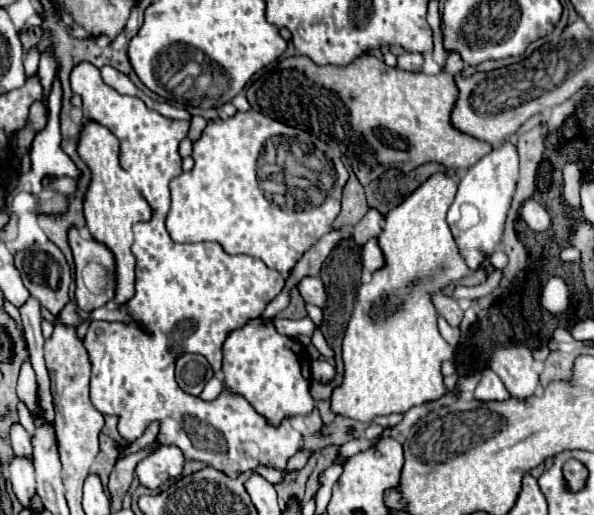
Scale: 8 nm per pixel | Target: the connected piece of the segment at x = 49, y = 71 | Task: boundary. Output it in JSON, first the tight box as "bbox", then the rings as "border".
{"bbox":[38,49,56,95],"border":[[[50,49],[40,55],[38,73],[40,73],[40,79],[42,79],[44,93],[48,95],[48,93],[50,93],[50,87],[52,87],[52,79],[54,79],[54,75],[56,75],[56,59],[54,59],[54,55],[52,55]]]}

